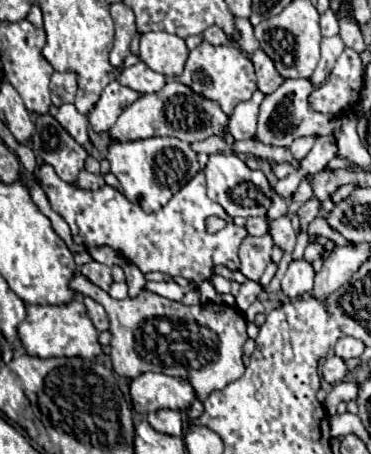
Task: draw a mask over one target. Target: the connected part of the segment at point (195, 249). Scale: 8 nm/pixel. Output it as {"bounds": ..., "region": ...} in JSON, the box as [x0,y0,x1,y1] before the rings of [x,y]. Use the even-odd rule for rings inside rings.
{"bounds":[39,164,247,282],"region":[[[47,164],[39,168],[39,182],[53,210],[63,216],[73,236],[79,234],[89,246],[111,246],[115,252],[133,262],[141,272],[159,270],[171,276],[183,276],[187,280],[201,282],[213,274],[215,266],[225,266],[231,272],[239,268],[237,250],[247,236],[247,230],[233,224],[233,218],[223,214],[223,208],[207,198],[203,172],[187,182],[187,186],[183,186],[167,206],[151,214],[139,210],[137,204],[129,202],[113,186],[105,184],[99,190],[83,190],[75,184],[63,182],[55,174],[53,166]],[[211,214],[227,220],[227,226],[217,234],[205,232],[205,218]]]}

